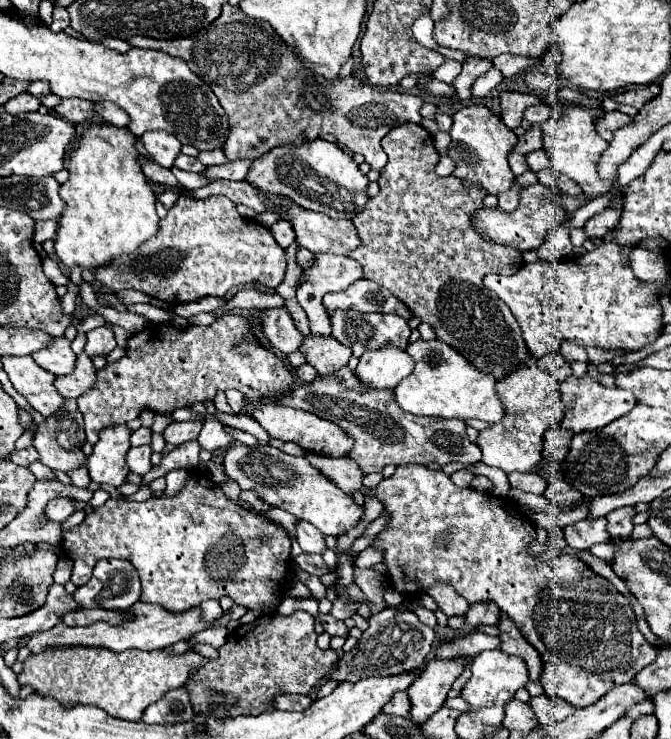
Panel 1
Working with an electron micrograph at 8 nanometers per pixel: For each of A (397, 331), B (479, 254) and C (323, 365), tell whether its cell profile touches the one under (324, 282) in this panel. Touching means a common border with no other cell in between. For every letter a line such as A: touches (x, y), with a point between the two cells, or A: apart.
A: touches (329, 322)
B: touches (358, 263)
C: touches (320, 336)

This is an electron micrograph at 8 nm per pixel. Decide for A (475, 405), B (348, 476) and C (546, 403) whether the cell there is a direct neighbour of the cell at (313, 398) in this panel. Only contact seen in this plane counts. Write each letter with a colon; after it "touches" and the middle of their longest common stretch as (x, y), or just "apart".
A: touches (423, 415)
B: touches (356, 464)
C: touches (480, 450)

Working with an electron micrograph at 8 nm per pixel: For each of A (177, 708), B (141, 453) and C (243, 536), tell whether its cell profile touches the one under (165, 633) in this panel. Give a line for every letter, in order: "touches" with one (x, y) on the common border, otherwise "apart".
A: apart
B: apart
C: touches (166, 608)

